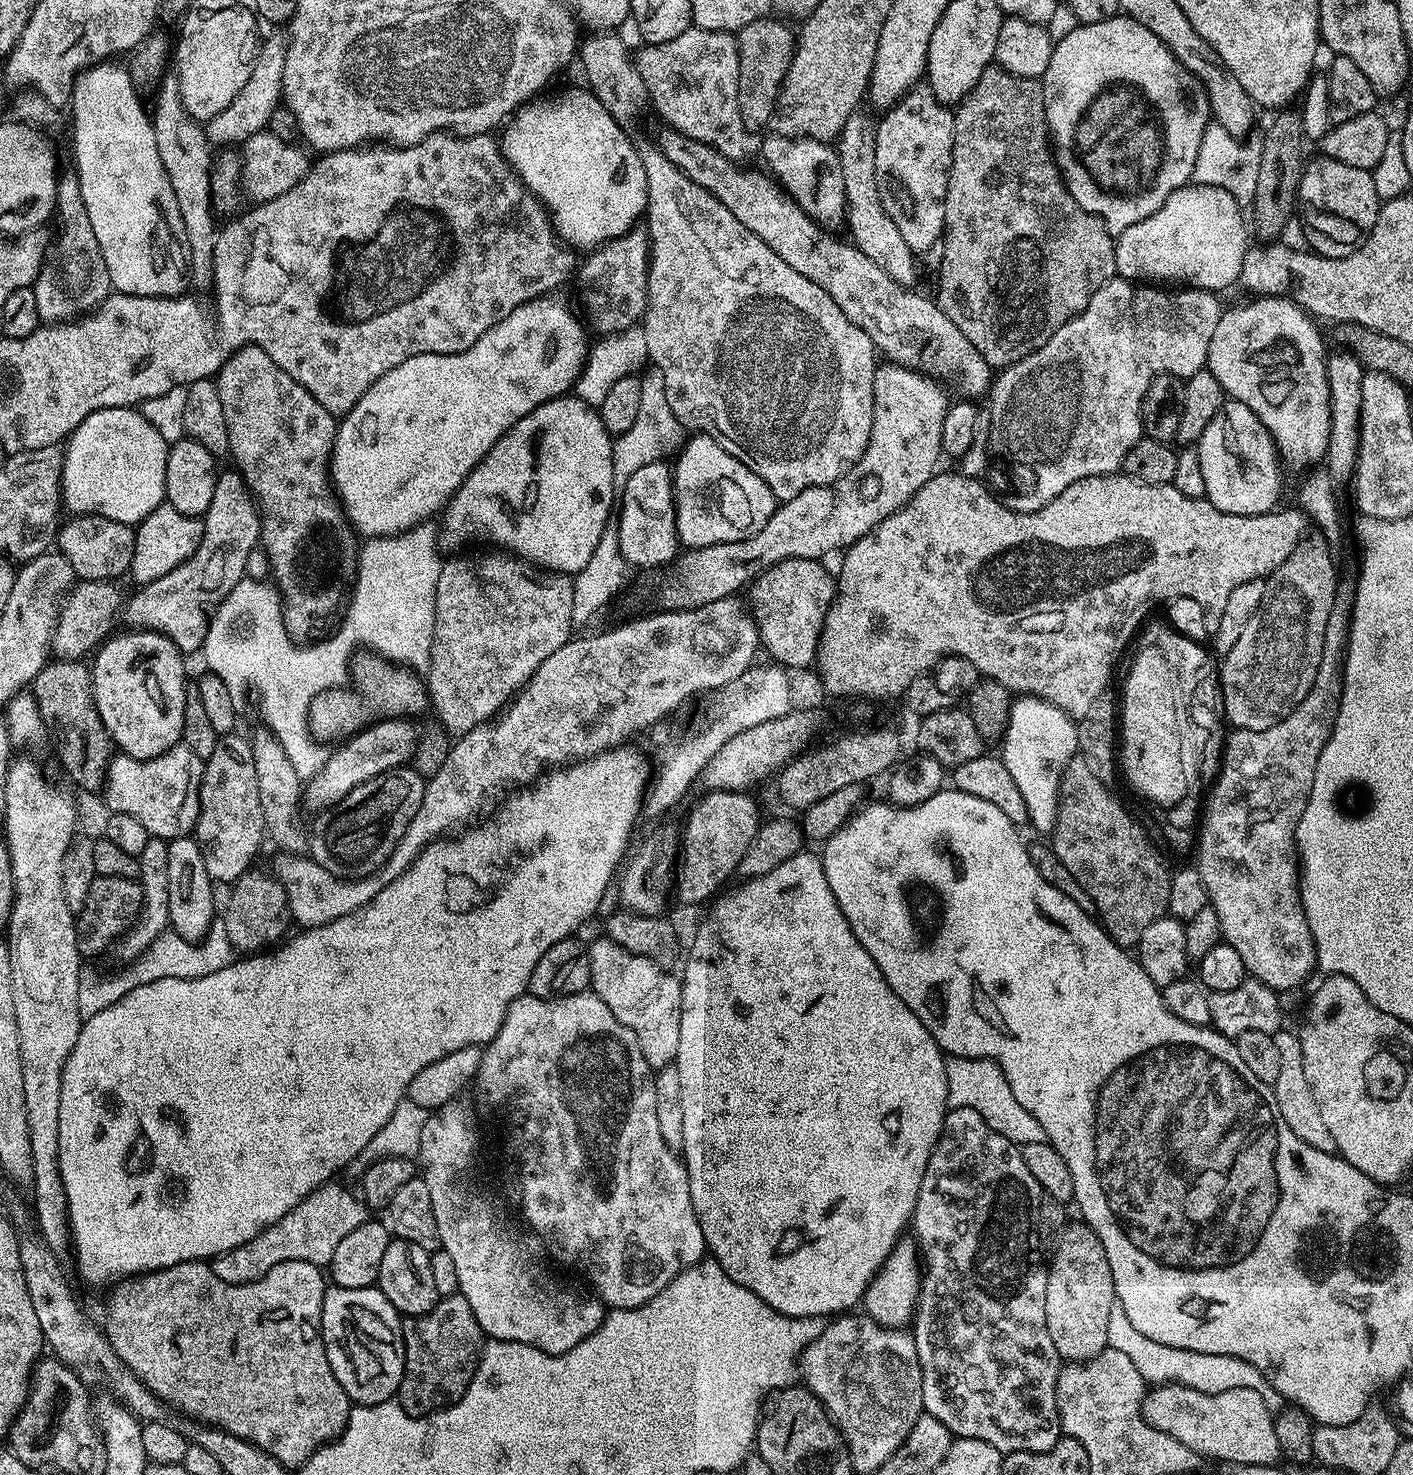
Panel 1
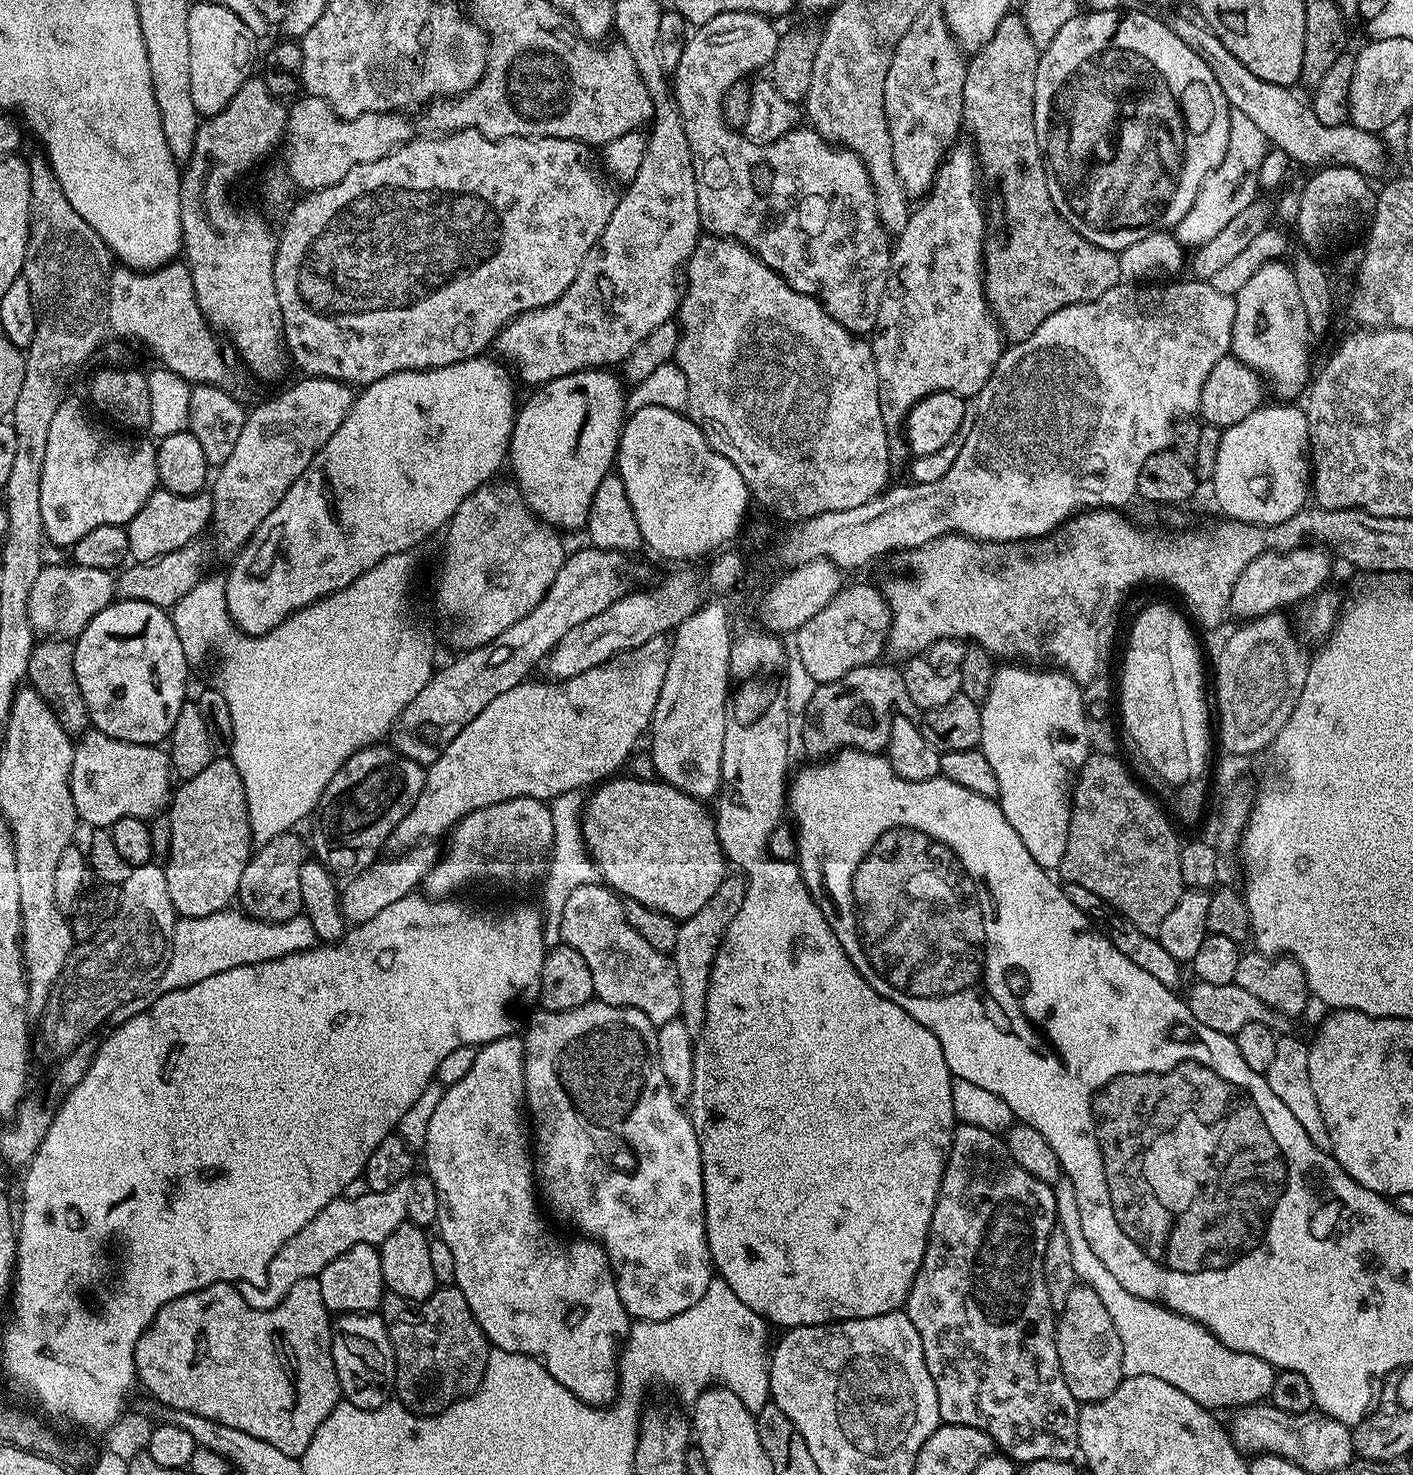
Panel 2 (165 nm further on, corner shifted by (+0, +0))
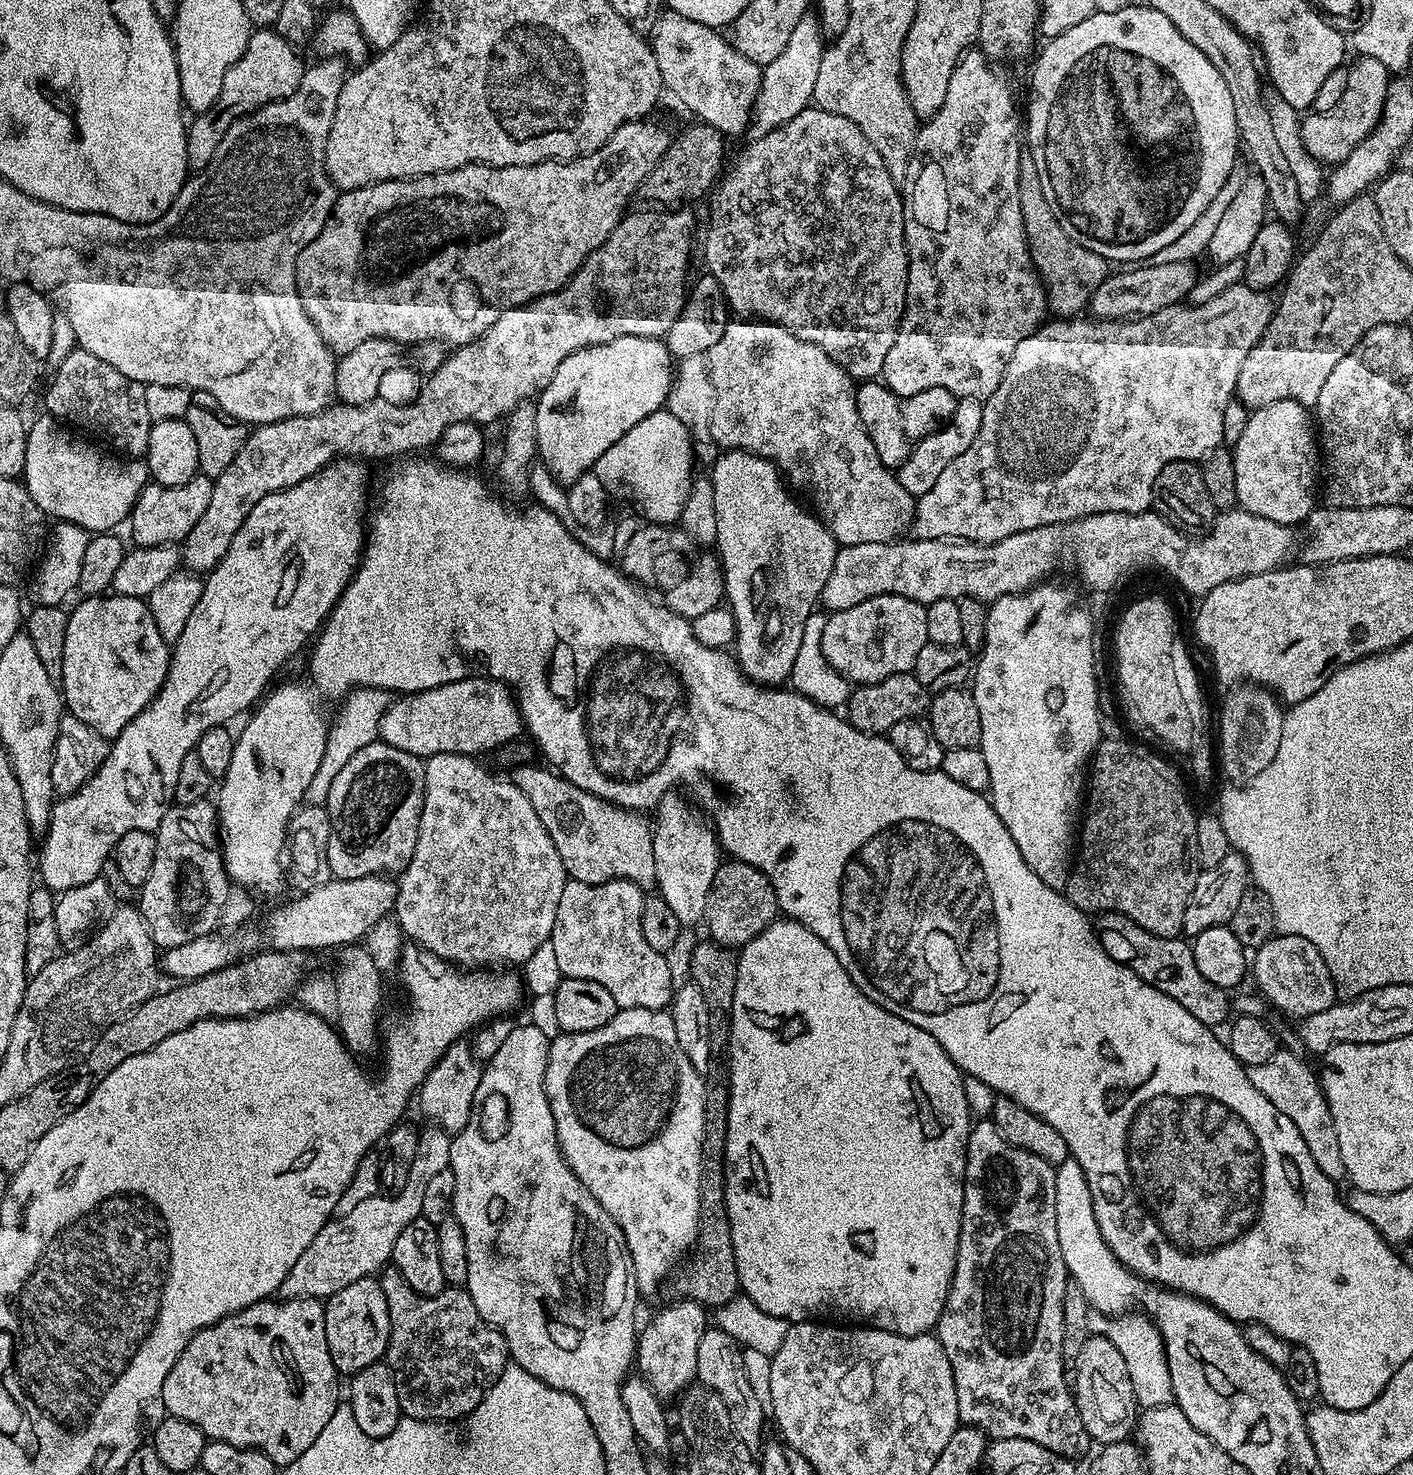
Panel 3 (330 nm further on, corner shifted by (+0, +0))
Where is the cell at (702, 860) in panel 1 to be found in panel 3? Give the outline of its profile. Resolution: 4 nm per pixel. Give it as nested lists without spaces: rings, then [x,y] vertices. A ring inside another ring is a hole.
[[[520,764],[510,775],[510,783],[530,798],[534,814],[542,818],[542,826],[546,826],[546,832],[554,838],[558,858],[562,858],[562,866],[569,877],[590,884],[628,880],[640,889],[651,889],[656,882],[653,825],[648,825],[641,813],[630,808],[619,808],[609,800],[574,786],[551,767],[543,767]]]

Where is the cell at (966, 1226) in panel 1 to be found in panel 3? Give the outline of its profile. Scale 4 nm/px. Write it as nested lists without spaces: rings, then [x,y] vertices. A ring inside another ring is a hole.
[[[980,1118],[968,1129],[966,1142],[966,1170],[964,1171],[964,1197],[962,1198],[962,1220],[960,1237],[956,1251],[956,1265],[952,1275],[952,1285],[948,1287],[948,1296],[944,1300],[944,1309],[936,1322],[934,1335],[939,1340],[942,1350],[946,1350],[946,1358],[950,1358],[950,1370],[954,1374],[954,1390],[958,1394],[958,1414],[964,1426],[979,1428],[989,1437],[1026,1438],[1030,1442],[1038,1442],[1059,1456],[1076,1458],[1076,1455],[1090,1444],[1090,1437],[1082,1418],[1076,1409],[1076,1398],[1070,1387],[1070,1380],[1064,1377],[1066,1361],[1062,1350],[1062,1302],[1064,1290],[1070,1282],[1068,1268],[1062,1258],[1062,1246],[1058,1246],[1058,1226],[1054,1214],[1054,1178],[1056,1169],[1046,1163],[1038,1154],[1030,1154],[1021,1148],[1010,1146],[1002,1134],[992,1125],[991,1119]]]

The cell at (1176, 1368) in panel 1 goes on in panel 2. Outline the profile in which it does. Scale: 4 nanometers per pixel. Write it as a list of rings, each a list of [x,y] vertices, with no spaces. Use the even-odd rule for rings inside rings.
[[[1061,1175],[1052,1193],[1056,1222],[1070,1241],[1071,1258],[1074,1258],[1077,1277],[1087,1287],[1094,1289],[1098,1298],[1102,1298],[1102,1306],[1106,1306],[1106,1311],[1110,1313],[1114,1330],[1118,1330],[1118,1338],[1122,1338],[1122,1366],[1125,1376],[1162,1378],[1162,1382],[1178,1386],[1182,1394],[1194,1398],[1194,1402],[1209,1410],[1239,1410],[1250,1404],[1267,1401],[1271,1397],[1277,1369],[1273,1368],[1270,1362],[1254,1354],[1230,1350],[1210,1329],[1202,1327],[1197,1320],[1172,1312],[1155,1300],[1130,1294],[1130,1290],[1126,1290],[1126,1286],[1122,1286],[1122,1282],[1118,1282],[1118,1278],[1110,1274],[1109,1268],[1102,1263],[1102,1258],[1094,1254],[1090,1242],[1086,1242],[1074,1182],[1070,1182],[1068,1176]]]

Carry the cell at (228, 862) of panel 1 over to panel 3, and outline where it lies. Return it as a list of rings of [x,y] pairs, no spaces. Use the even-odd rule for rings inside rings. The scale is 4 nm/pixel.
[[[205,798],[189,804],[173,803],[166,810],[162,822],[155,830],[156,849],[154,850],[154,866],[150,870],[150,878],[138,889],[138,907],[148,924],[157,949],[167,950],[174,946],[182,946],[182,942],[190,942],[199,936],[207,936],[217,923],[221,923],[225,909],[229,907],[228,872],[224,869],[224,854],[218,835],[218,813],[215,803]]]

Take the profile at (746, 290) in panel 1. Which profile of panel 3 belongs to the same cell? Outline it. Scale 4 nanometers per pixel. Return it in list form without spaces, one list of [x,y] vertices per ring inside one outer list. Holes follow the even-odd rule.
[[[732,318],[726,326],[726,334],[718,338],[716,345],[710,346],[706,359],[714,386],[712,425],[708,432],[714,443],[721,444],[721,449],[741,448],[743,452],[753,452],[779,465],[786,473],[787,483],[794,488],[796,484],[797,493],[805,492],[812,499],[811,507],[828,527],[837,545],[892,542],[911,529],[917,497],[902,490],[895,471],[880,461],[880,452],[868,437],[865,421],[858,414],[857,385],[821,348],[777,324]]]

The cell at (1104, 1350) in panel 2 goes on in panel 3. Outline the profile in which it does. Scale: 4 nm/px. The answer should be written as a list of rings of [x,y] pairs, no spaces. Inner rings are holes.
[[[1089,1335],[1086,1342],[1078,1350],[1078,1358],[1074,1361],[1076,1380],[1074,1376],[1074,1395],[1076,1409],[1088,1432],[1097,1445],[1113,1444],[1119,1440],[1129,1439],[1134,1424],[1130,1419],[1124,1420],[1131,1414],[1132,1408],[1137,1407],[1136,1395],[1130,1386],[1130,1374],[1126,1374],[1126,1361],[1122,1354],[1110,1342],[1107,1335]]]

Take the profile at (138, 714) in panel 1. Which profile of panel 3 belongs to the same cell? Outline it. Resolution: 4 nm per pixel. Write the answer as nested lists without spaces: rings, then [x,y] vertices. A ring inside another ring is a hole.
[[[101,594],[79,602],[76,609],[68,612],[66,646],[62,646],[62,674],[58,681],[62,700],[67,711],[86,722],[86,726],[98,734],[115,738],[160,692],[168,676],[170,644],[158,634],[158,626],[154,626],[154,618],[141,597]]]

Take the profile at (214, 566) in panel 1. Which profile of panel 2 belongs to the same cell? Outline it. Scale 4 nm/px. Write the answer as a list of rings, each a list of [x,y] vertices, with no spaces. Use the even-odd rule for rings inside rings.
[[[321,376],[300,378],[293,388],[273,398],[269,404],[260,404],[244,418],[242,438],[234,445],[230,458],[219,465],[210,484],[212,497],[212,523],[210,536],[216,548],[227,558],[248,543],[248,539],[262,526],[266,514],[302,478],[306,466],[330,442],[330,434],[342,426],[352,408],[353,385],[340,380],[327,380]]]

